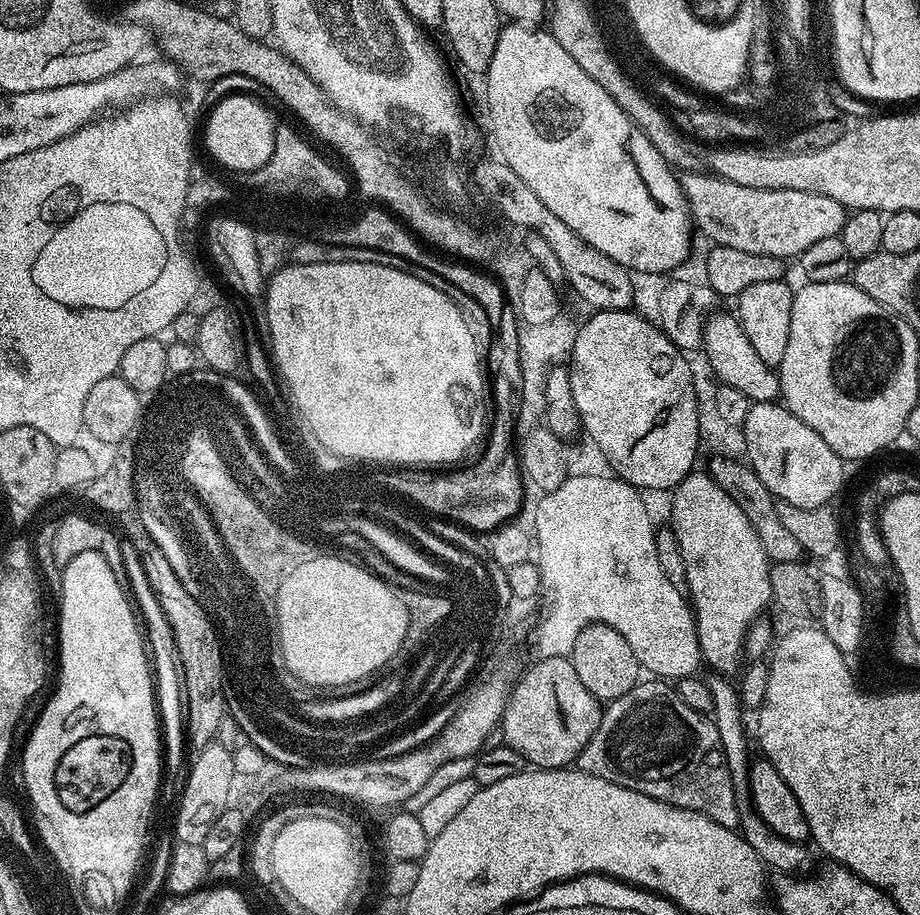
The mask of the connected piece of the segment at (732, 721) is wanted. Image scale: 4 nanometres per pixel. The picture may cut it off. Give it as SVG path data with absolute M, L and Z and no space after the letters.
M709 673L705 677L704 686L711 692L714 700L711 715L718 730L719 742L723 748L724 764L727 766L731 778L731 788L734 790L735 808L739 814L739 832L745 842L754 850L760 862L769 869L780 870L782 874L794 874L804 866L806 854L801 843L785 839L769 829L768 824L762 822L760 815L752 805L752 795L749 793L749 770L751 768L752 754L750 744L744 728L744 707L740 701L737 687L720 673Z

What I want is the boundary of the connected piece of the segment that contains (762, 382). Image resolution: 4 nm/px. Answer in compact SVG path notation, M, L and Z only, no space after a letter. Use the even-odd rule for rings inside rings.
M717 311L709 315L704 322L704 342L702 356L709 360L716 379L720 384L740 390L753 404L762 402L776 402L780 400L780 377L777 369L766 366L754 346L750 346L750 338L742 330L735 315ZM717 315L717 316L716 316Z

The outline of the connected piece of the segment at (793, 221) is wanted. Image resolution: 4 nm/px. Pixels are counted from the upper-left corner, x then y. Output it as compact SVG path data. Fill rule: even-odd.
M707 171L680 172L680 189L688 203L693 225L712 239L713 245L730 246L750 254L770 254L781 258L798 258L814 242L839 236L850 215L843 204L822 194L806 190L754 190L726 182Z

